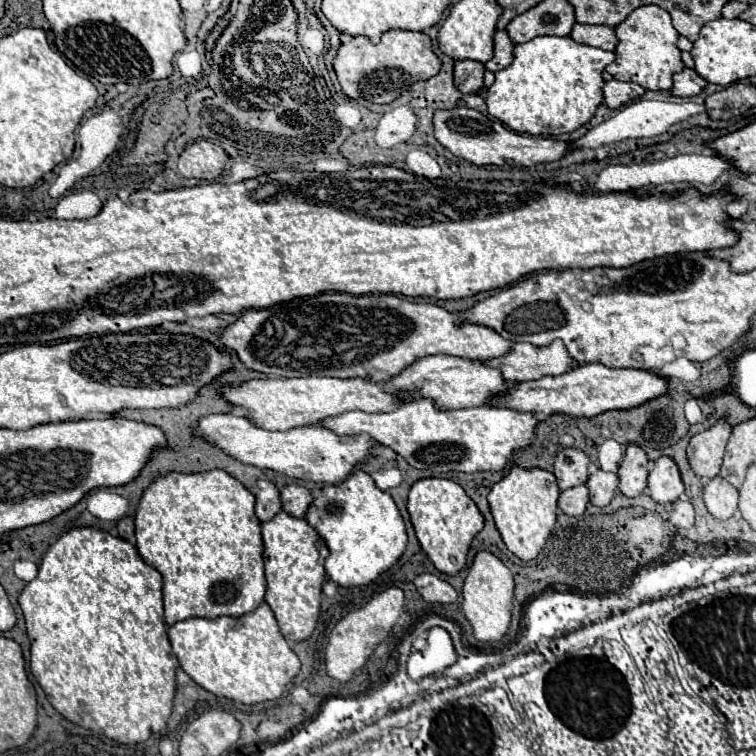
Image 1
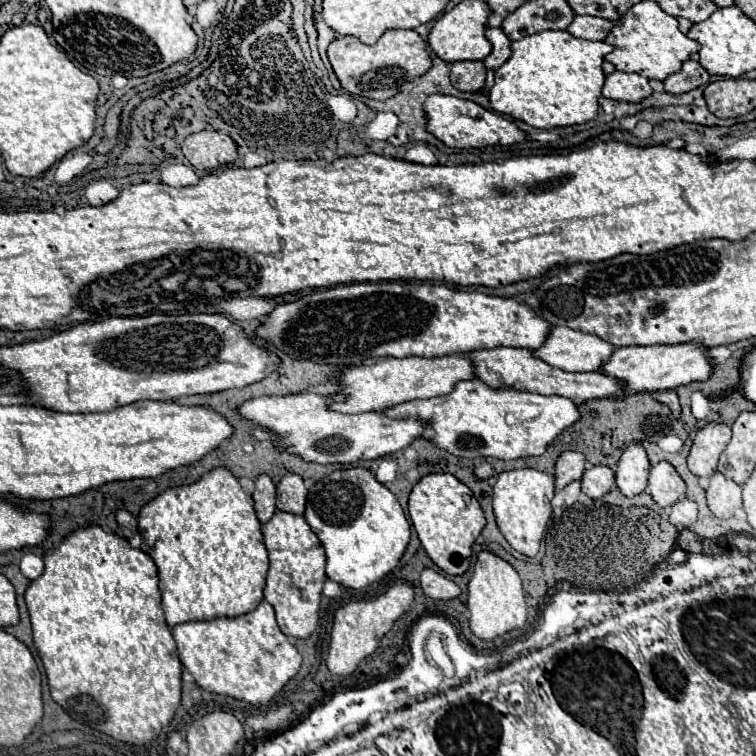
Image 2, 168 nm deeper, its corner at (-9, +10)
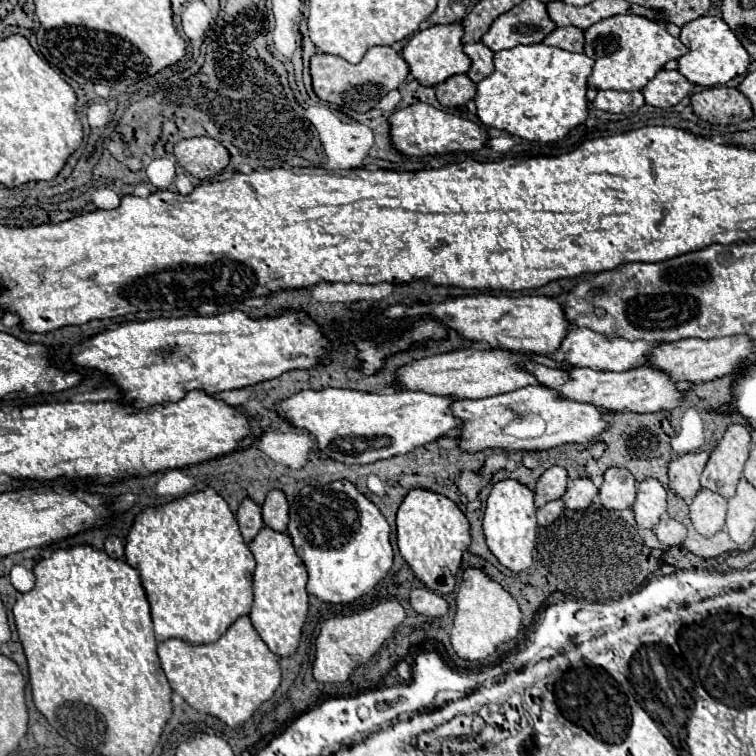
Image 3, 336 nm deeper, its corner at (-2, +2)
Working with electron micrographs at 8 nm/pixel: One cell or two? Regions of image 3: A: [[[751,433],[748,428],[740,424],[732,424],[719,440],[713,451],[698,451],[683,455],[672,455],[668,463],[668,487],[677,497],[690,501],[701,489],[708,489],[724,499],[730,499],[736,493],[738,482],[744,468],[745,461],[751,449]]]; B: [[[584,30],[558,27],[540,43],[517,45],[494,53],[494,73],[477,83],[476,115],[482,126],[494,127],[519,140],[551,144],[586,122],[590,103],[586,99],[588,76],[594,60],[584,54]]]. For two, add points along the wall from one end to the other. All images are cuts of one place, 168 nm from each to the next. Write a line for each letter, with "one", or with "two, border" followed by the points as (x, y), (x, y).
A: two, border (709, 452), (699, 477), (701, 488)
B: two, border (540, 42), (572, 52), (583, 52)

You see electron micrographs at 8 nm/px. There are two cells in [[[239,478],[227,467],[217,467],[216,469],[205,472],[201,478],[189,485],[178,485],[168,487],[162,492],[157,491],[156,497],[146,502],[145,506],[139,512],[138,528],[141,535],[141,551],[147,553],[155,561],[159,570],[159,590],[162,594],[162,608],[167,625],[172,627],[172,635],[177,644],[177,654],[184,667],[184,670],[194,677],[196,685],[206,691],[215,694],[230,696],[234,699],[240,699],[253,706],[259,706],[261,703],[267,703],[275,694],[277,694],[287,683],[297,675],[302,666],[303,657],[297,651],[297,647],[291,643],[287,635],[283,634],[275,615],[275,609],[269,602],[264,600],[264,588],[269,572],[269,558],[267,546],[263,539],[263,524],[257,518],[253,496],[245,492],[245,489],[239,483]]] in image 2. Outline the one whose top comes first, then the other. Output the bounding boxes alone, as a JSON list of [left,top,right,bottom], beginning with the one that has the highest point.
[[137,467,270,627],[172,600,303,706]]

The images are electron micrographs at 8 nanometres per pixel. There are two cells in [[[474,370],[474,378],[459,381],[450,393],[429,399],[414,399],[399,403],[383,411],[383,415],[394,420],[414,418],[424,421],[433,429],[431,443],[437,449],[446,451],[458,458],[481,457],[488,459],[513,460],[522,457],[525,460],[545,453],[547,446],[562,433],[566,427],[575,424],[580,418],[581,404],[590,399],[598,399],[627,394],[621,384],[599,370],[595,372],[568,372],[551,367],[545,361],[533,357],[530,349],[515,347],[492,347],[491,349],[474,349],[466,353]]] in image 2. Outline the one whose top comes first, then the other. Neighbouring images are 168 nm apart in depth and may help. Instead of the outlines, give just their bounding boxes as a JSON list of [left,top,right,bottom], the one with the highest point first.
[[466,347,627,407],[383,378,580,460]]

